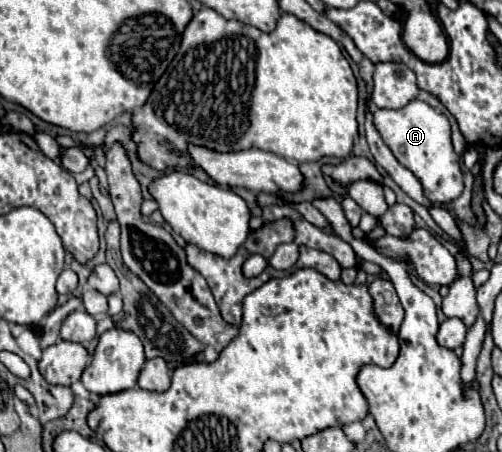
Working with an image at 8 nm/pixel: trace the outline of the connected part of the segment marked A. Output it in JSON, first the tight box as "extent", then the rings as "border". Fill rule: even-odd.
{"extent":[375,100,463,204],"border":[[[411,100],[401,110],[375,110],[375,126],[395,158],[409,168],[421,182],[425,196],[433,204],[449,204],[463,192],[461,160],[451,144],[451,128],[447,116],[421,100]]]}

